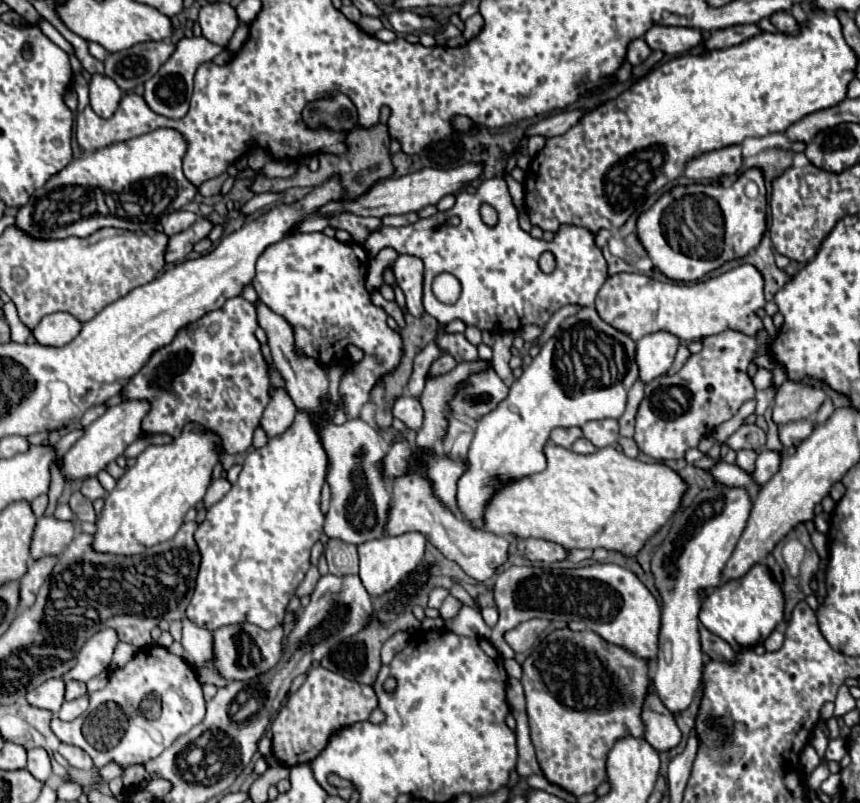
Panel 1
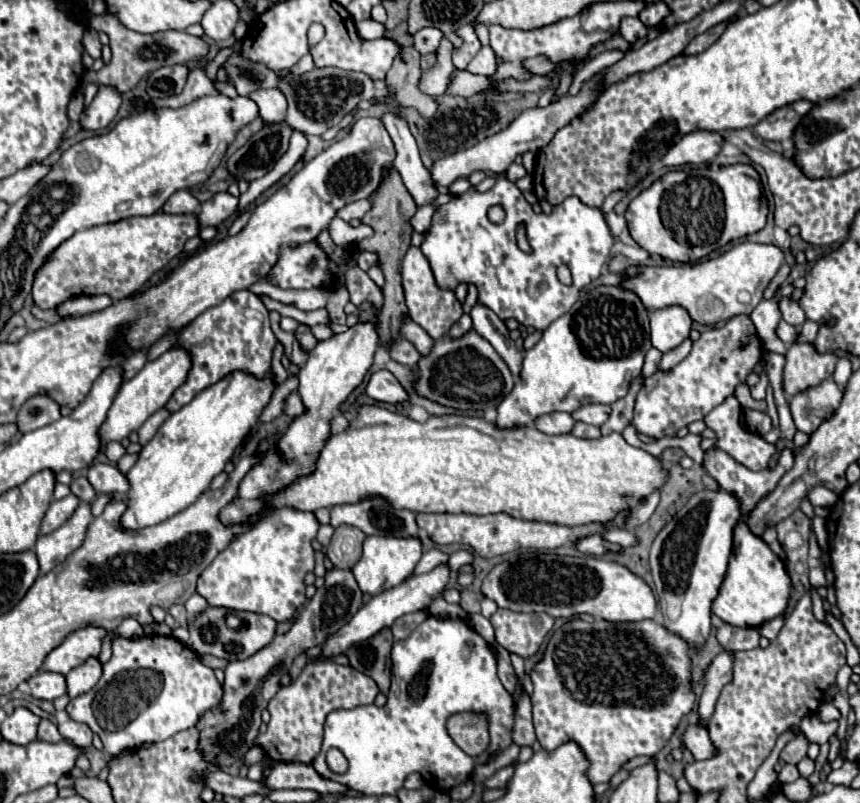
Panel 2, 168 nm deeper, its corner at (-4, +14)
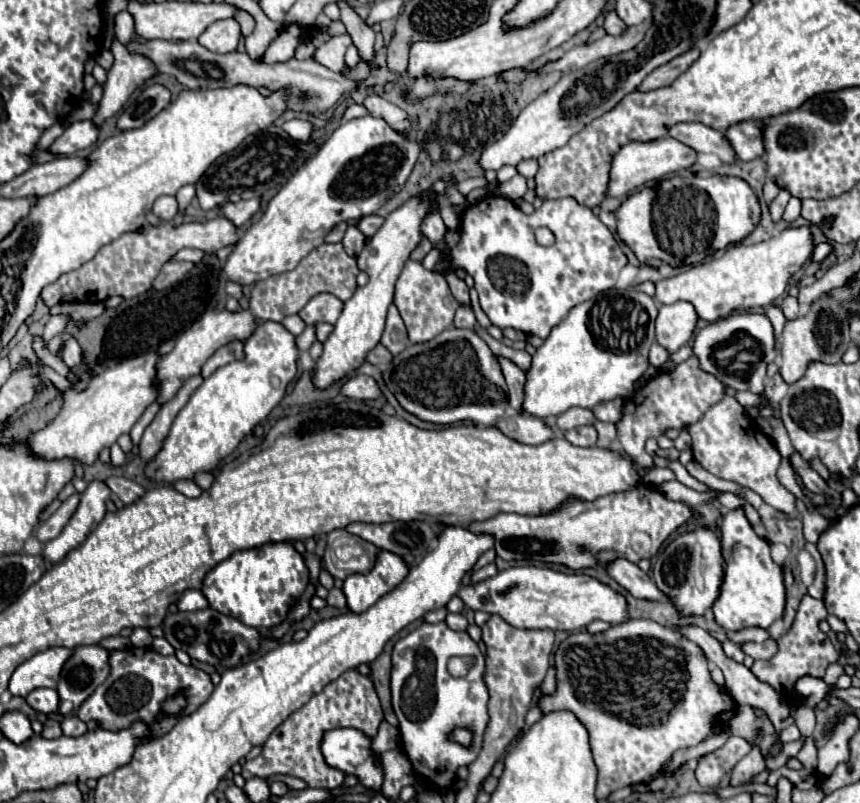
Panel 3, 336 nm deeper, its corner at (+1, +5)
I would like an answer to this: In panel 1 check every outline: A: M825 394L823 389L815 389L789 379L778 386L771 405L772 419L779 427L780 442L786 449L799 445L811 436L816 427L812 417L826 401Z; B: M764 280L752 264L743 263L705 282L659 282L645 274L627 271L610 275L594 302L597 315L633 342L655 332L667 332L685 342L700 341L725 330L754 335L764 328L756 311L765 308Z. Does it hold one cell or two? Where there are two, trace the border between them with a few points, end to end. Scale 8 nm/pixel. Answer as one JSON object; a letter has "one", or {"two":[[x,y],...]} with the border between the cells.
{"A":{"two":[[811,419],[789,421],[779,428]]},"B":"one"}

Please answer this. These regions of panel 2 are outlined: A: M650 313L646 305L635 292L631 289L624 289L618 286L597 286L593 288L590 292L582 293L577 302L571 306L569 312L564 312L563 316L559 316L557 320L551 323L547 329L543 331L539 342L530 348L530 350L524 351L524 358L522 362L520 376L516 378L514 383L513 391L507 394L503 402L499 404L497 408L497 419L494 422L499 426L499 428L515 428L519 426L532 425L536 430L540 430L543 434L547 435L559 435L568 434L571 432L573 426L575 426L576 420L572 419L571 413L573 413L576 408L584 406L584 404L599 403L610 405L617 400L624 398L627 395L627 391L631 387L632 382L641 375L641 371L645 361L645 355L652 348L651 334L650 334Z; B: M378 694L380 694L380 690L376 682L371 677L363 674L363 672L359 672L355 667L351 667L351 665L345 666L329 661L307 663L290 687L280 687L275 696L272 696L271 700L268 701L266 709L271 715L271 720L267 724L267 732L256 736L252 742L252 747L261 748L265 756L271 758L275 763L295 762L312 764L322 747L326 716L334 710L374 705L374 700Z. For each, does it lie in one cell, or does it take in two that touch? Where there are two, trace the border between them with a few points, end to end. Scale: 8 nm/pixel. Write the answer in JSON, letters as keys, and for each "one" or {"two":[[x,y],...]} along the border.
{"A":{"two":[[570,413],[560,410],[550,411],[539,415],[532,424]]},"B":"one"}

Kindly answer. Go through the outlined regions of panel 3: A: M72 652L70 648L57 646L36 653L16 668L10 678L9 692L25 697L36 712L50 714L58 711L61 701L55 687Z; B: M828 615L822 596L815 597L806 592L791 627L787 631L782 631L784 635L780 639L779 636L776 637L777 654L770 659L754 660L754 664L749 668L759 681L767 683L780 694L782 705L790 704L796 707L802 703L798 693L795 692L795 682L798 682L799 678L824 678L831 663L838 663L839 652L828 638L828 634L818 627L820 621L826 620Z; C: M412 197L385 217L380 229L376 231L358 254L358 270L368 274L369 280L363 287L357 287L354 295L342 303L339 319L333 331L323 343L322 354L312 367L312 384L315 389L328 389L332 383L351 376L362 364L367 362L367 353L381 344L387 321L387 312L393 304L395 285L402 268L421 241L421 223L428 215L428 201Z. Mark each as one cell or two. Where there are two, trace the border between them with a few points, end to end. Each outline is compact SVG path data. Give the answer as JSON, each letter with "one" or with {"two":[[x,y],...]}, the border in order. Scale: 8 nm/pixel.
{"A":{"two":[[54,688],[43,686],[34,688],[25,697]]},"B":"one","C":"one"}

